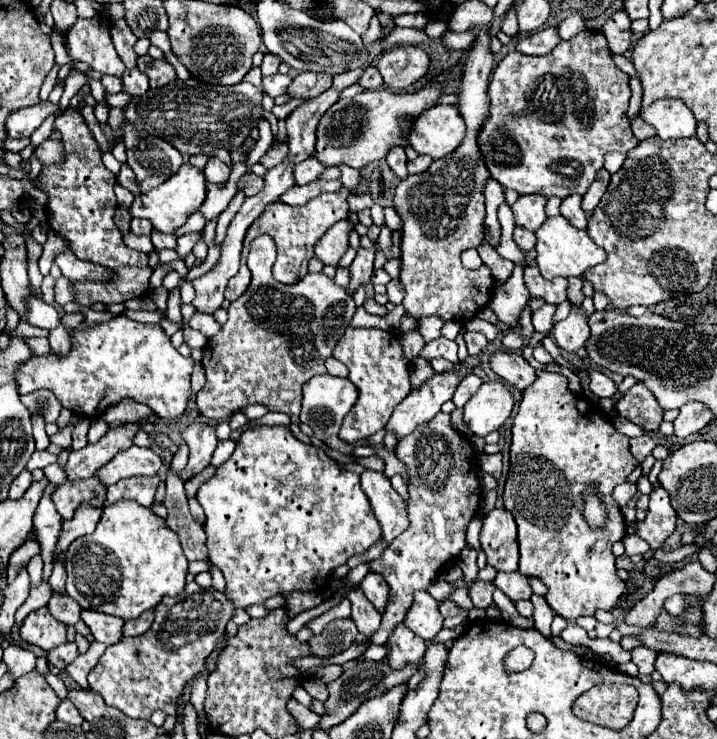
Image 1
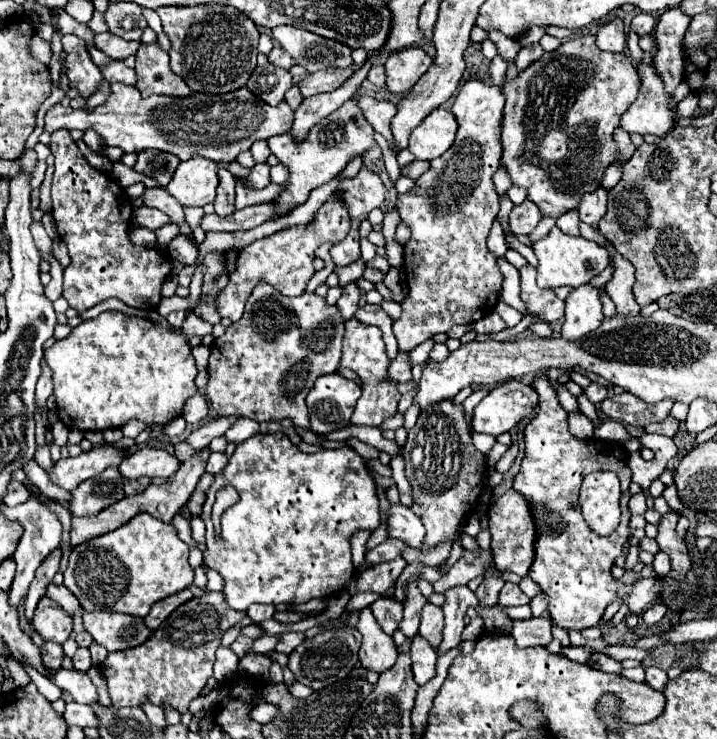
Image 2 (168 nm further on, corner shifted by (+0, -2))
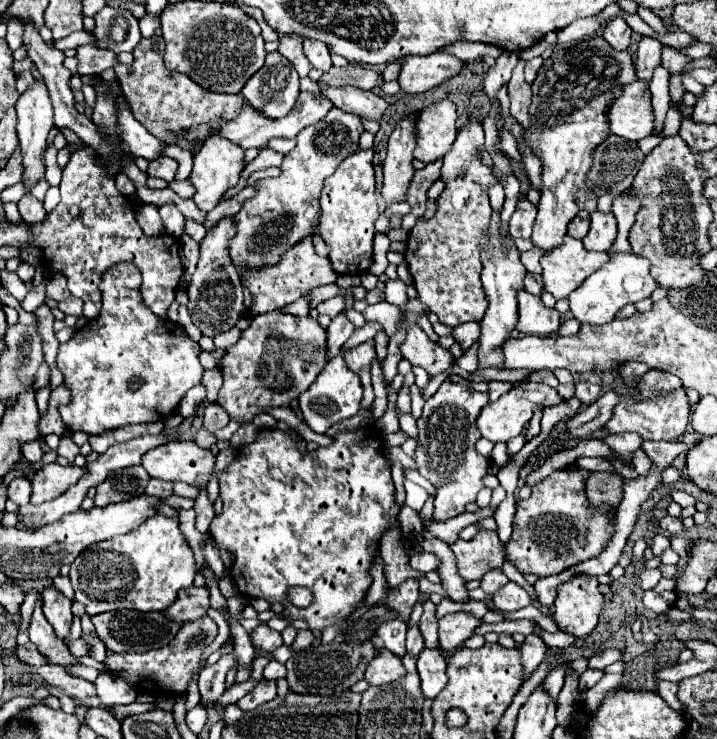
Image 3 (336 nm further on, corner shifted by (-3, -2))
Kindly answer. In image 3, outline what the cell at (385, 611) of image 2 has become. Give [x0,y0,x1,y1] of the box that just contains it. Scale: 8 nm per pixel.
[376,619,408,657]

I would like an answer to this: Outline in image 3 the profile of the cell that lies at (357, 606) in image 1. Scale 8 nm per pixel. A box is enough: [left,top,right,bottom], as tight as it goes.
[364,649,404,685]

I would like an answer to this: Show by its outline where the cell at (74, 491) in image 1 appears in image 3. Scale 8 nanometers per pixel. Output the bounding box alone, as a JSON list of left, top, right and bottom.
[94,465,150,507]

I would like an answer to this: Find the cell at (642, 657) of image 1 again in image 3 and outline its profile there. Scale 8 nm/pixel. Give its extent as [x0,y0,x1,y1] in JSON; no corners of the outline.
[658,681,680,711]

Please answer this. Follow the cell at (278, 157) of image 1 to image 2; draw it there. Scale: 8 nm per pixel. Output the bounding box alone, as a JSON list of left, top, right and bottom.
[245,163,269,189]

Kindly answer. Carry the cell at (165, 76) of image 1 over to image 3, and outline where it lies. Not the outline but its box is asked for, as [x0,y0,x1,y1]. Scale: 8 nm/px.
[114,37,242,141]

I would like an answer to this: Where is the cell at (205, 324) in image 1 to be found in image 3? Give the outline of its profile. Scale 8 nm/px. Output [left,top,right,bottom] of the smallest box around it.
[56,263,204,435]

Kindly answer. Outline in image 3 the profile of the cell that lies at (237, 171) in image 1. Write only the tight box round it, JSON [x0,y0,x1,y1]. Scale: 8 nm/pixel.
[268,139,296,153]

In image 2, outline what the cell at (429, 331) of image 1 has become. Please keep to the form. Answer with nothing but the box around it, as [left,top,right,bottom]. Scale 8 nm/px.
[409,339,433,367]

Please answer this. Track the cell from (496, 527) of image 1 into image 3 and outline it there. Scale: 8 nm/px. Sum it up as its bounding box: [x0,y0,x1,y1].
[506,471,614,577]

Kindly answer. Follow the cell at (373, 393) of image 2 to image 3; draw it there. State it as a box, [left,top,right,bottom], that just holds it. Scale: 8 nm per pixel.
[344,341,376,373]

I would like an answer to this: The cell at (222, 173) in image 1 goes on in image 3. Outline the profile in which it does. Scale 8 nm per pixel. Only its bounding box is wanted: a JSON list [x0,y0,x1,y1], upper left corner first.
[188,217,244,337]

